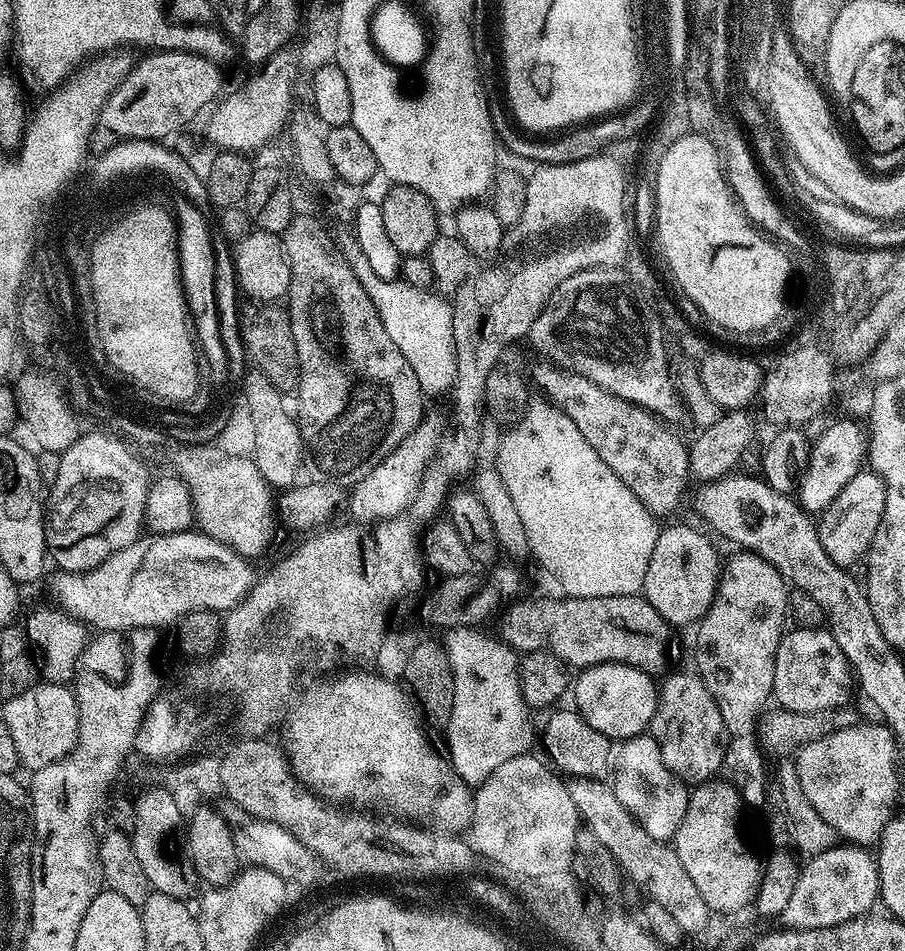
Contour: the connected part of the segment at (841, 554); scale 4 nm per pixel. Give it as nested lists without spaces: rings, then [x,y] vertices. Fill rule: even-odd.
[[[862,470],[850,480],[824,509],[819,517],[817,529],[822,548],[831,560],[840,567],[853,567],[853,563],[865,557],[873,535],[881,522],[885,508],[885,488],[876,473]]]

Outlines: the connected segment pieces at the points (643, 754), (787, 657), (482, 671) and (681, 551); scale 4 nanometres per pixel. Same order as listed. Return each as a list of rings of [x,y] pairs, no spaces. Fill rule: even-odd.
[[[650,734],[626,738],[613,747],[610,761],[612,793],[630,815],[650,834],[650,838],[671,841],[676,835],[682,818],[686,818],[689,785],[679,780],[662,762],[660,743]]]
[[[827,627],[797,628],[785,631],[774,658],[772,694],[779,707],[791,712],[826,712],[842,708],[854,692],[854,673],[851,664],[834,642]]]
[[[449,627],[442,636],[454,674],[454,702],[452,717],[446,725],[446,752],[452,768],[469,786],[479,786],[502,762],[525,755],[532,744],[528,733],[530,709],[520,689],[518,653],[503,639],[480,631],[479,627]]]
[[[672,524],[669,528],[664,526],[654,542],[650,566],[646,566],[642,595],[669,626],[695,625],[708,613],[719,573],[720,557],[716,554],[716,548],[698,529],[687,528],[684,524]]]

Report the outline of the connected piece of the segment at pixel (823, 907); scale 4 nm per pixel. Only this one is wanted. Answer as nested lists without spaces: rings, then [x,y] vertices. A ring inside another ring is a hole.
[[[860,846],[831,848],[811,857],[801,867],[798,886],[794,886],[794,894],[782,917],[783,927],[788,930],[832,928],[836,924],[871,913],[872,903],[877,903],[879,894],[880,879],[871,851]]]

